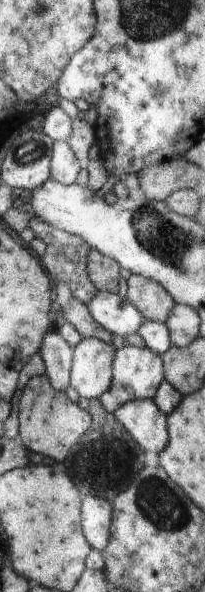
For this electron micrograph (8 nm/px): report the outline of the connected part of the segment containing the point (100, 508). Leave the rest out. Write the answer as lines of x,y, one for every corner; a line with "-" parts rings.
85,497
85,511
81,511
81,519
85,519
85,535
89,535
89,543
93,548
102,551
111,541
113,509
111,503
101,497

